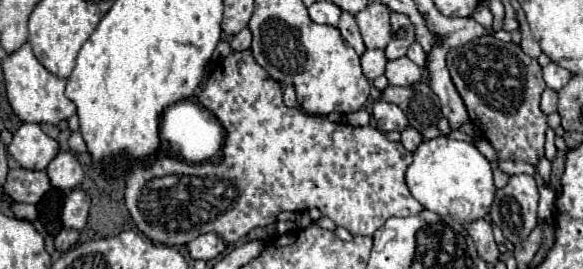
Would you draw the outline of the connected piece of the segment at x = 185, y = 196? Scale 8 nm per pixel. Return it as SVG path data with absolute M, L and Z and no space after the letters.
M250 50L232 52L224 58L212 70L210 78L204 80L198 100L204 108L214 112L226 130L224 162L192 168L182 166L182 160L176 158L158 158L148 166L136 164L128 172L124 192L128 212L134 224L154 242L184 246L200 234L214 232L226 244L234 244L252 228L274 224L282 210L304 212L310 208L318 208L322 216L350 230L352 236L372 236L390 216L410 216L424 210L404 180L406 168L412 164L412 152L400 142L390 142L378 128L336 124L324 116L286 108L280 84L266 76L250 56Z

